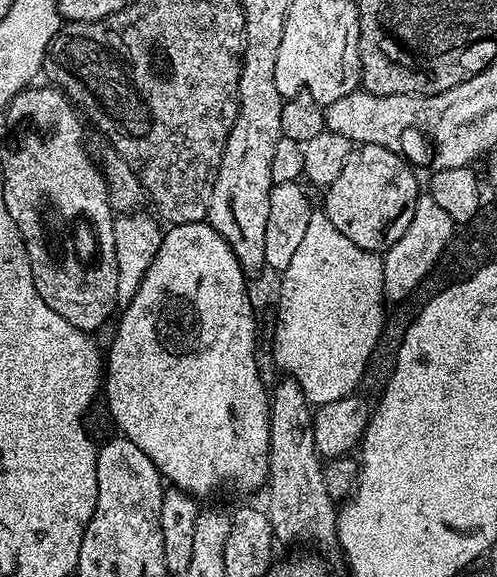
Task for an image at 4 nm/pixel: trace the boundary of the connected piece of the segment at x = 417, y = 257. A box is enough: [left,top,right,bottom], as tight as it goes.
[383,194,456,299]

